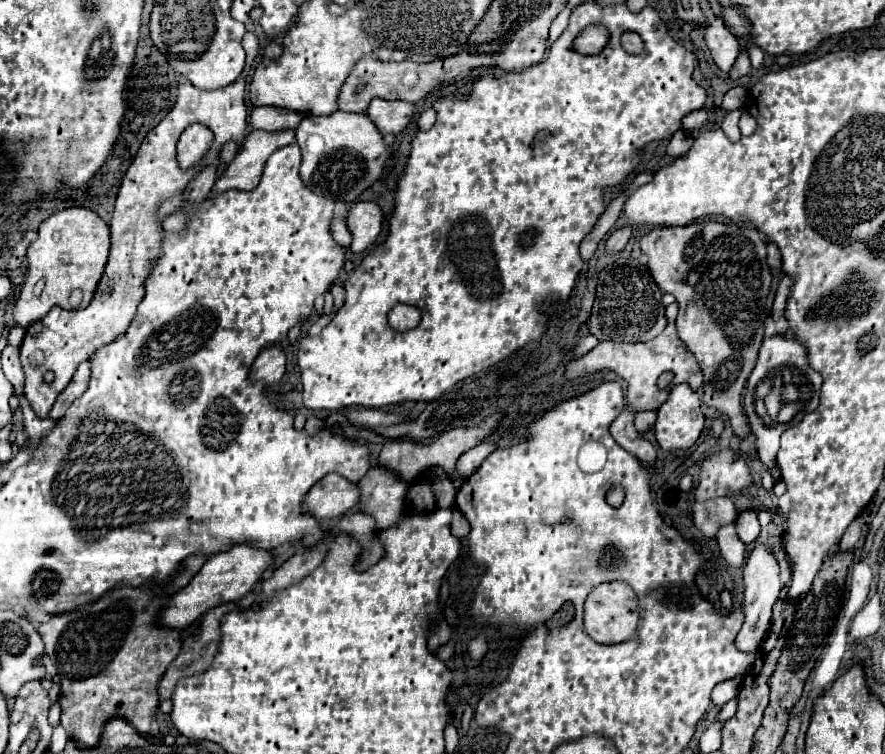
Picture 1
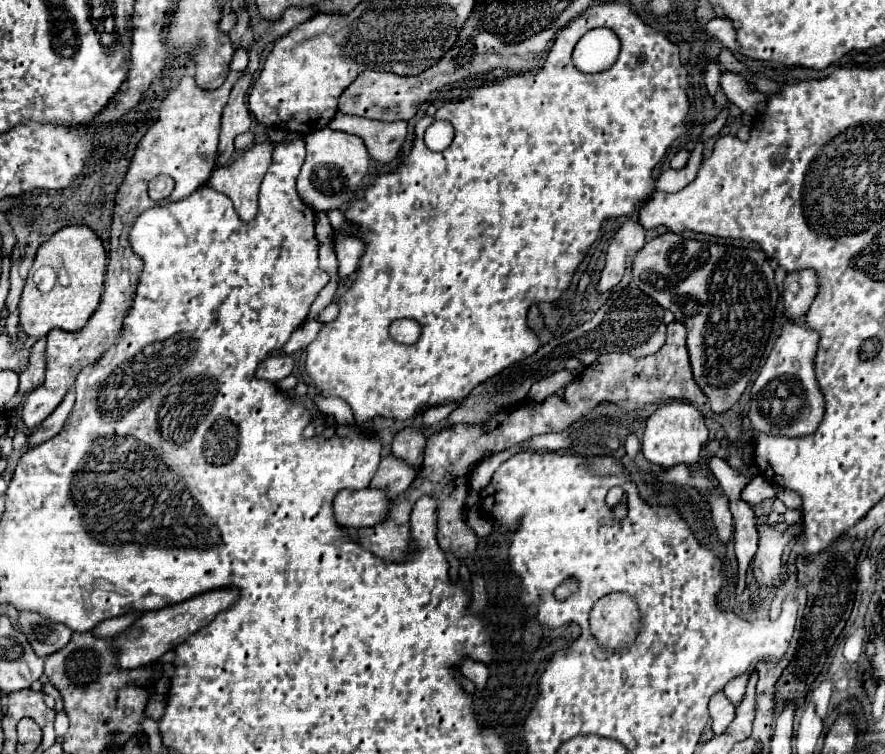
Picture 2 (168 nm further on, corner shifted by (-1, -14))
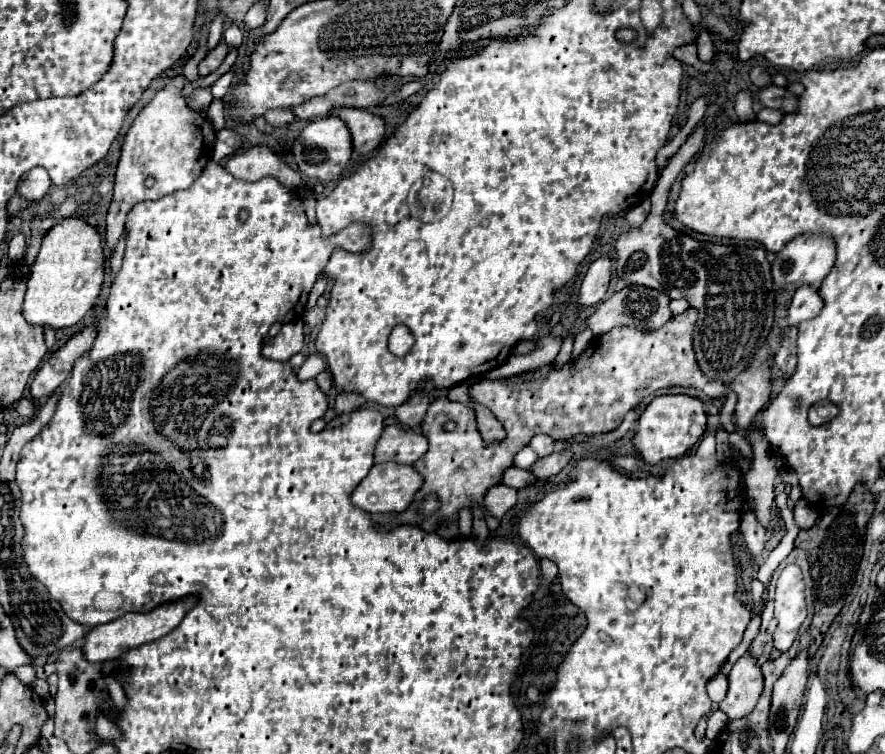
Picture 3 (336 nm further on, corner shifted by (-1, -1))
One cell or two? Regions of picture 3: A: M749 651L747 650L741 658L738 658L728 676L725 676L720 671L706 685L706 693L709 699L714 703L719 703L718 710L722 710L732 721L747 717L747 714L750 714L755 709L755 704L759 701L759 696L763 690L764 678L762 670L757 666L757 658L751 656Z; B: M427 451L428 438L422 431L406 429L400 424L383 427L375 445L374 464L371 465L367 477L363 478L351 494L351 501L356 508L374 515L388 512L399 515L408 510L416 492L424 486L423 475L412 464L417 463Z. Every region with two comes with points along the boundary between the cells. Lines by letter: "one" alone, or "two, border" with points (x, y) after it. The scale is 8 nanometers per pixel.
A: two, border (727, 676), (727, 691), (720, 703)
B: two, border (374, 463), (393, 460), (411, 465)

